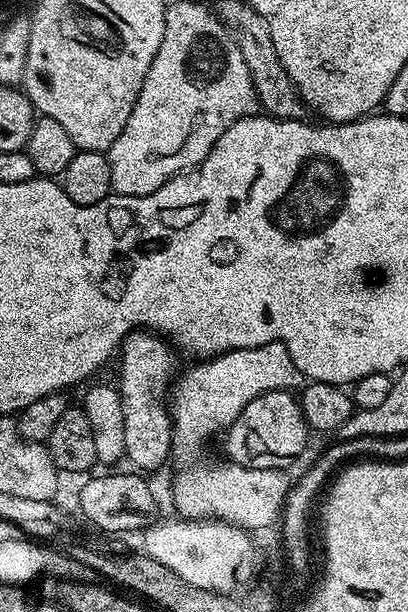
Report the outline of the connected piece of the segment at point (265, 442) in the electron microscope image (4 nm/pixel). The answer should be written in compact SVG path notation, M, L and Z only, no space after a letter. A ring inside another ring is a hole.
M274 389L260 394L237 414L237 418L222 433L223 452L233 464L244 464L247 468L279 470L284 466L283 460L291 460L299 456L307 448L309 429L303 417L296 393L291 390ZM263 448L267 452L263 452Z

